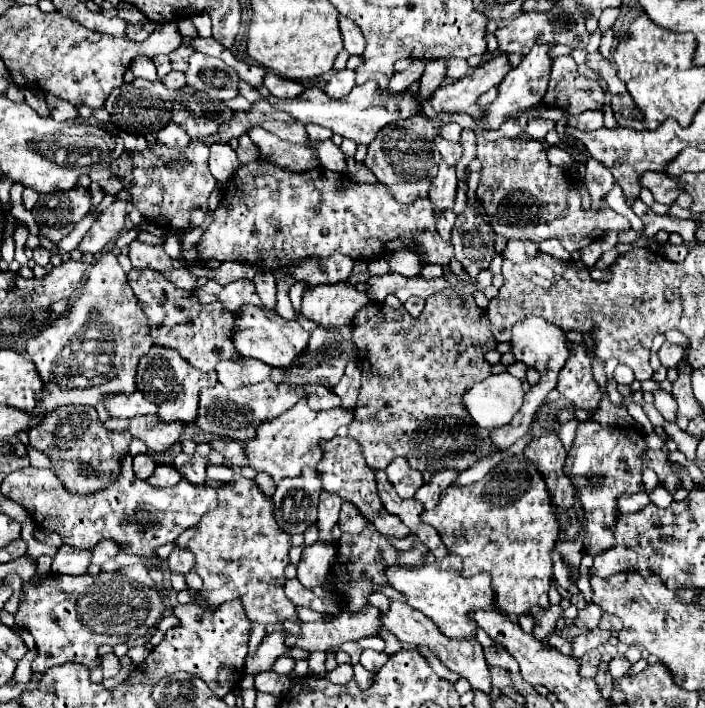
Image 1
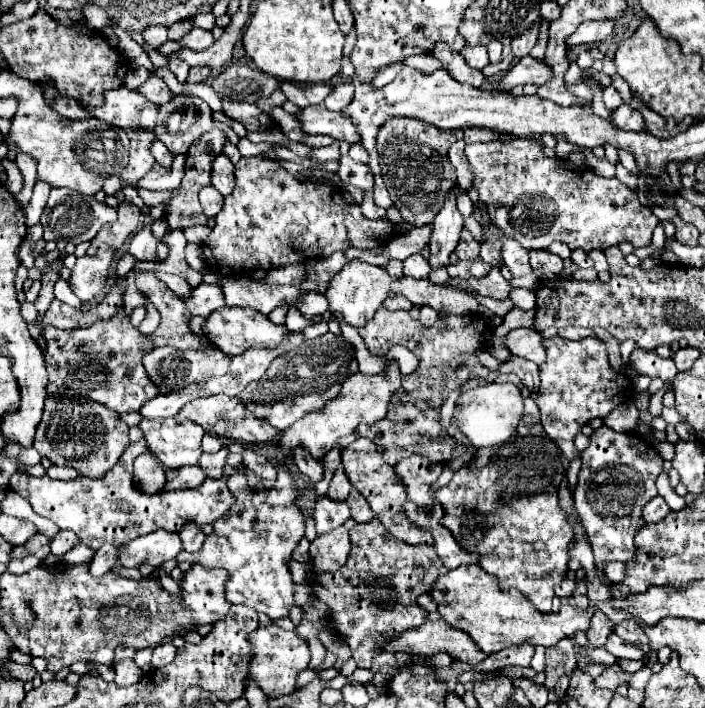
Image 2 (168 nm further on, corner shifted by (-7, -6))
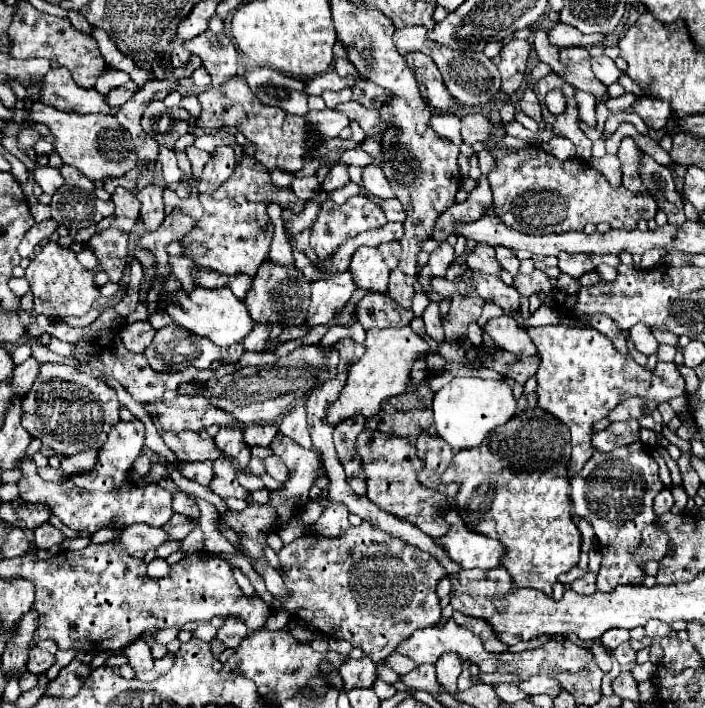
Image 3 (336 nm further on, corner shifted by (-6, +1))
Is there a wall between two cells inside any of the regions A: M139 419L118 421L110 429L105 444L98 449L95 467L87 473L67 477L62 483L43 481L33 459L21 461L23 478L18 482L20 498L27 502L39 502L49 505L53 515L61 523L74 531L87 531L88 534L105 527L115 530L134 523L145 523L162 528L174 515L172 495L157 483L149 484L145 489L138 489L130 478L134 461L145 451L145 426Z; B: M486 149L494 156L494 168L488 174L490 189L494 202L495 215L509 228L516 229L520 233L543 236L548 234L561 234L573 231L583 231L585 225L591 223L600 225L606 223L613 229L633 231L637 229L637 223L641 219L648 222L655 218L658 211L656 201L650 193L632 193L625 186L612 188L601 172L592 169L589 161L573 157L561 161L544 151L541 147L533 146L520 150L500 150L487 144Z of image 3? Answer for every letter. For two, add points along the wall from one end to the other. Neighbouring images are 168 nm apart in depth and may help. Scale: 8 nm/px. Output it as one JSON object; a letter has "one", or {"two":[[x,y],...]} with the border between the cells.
{"A":"one","B":"one"}

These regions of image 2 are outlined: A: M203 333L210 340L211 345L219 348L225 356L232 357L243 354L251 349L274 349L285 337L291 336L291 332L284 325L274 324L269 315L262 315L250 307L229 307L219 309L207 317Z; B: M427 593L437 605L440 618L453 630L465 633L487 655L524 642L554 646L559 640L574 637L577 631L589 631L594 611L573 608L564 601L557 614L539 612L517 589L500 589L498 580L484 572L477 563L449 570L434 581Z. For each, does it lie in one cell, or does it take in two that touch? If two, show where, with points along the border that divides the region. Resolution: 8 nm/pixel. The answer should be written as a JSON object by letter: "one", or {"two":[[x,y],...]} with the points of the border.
{"A":"one","B":"one"}

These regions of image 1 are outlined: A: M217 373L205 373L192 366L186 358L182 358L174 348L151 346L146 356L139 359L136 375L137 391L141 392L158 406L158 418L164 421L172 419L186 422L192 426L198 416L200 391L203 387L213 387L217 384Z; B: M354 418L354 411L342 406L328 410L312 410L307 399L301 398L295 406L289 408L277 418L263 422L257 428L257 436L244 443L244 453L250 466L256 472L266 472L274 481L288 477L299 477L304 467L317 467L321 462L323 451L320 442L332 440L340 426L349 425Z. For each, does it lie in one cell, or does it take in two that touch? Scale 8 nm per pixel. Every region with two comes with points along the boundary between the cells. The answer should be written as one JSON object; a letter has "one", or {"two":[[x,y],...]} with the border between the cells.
{"A":"one","B":"one"}

